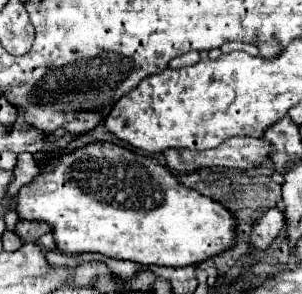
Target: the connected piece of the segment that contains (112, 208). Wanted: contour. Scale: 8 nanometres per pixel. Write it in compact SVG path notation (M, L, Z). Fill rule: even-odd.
M92 143L70 155L46 159L36 179L20 189L16 211L20 219L52 223L56 247L62 253L90 251L112 259L134 261L140 265L198 265L232 249L236 241L236 221L224 205L178 183L176 177L168 173L156 159L110 143Z

